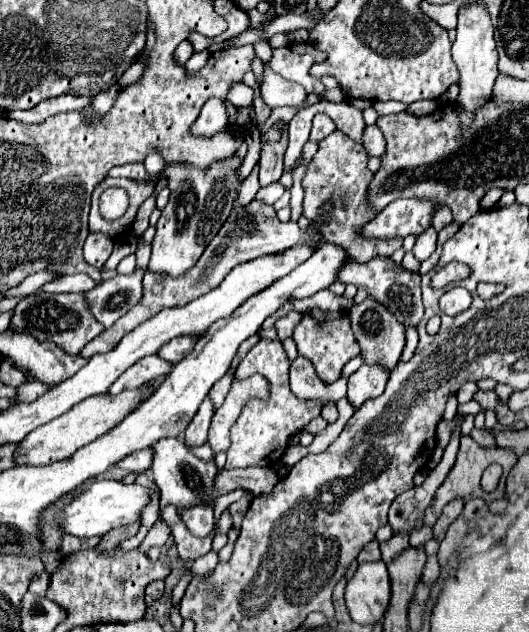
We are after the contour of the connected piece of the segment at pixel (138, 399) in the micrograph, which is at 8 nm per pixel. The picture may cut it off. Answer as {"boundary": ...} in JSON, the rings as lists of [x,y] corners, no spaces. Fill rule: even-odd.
{"boundary":[[[142,384],[140,388],[124,390],[124,392],[116,394],[116,396],[96,394],[96,396],[90,396],[88,400],[82,400],[70,412],[66,412],[66,414],[54,418],[52,422],[32,430],[20,442],[20,450],[16,452],[18,464],[44,466],[44,464],[52,464],[52,462],[58,462],[58,460],[66,460],[78,448],[94,442],[96,438],[100,438],[106,432],[110,432],[112,428],[116,428],[120,424],[120,420],[124,420],[124,416],[128,416],[128,412],[134,412],[148,398],[146,390],[148,390],[148,384]]]}

